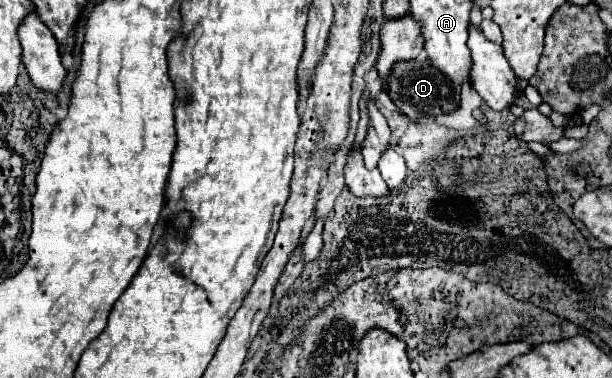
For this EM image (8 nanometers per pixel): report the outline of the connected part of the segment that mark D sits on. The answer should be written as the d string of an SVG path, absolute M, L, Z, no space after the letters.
M407 60L393 66L393 72L389 76L389 98L405 118L409 118L411 122L419 122L423 116L439 116L457 110L451 86L453 84L449 82L449 78L443 72L437 72L437 68L429 64L429 60Z

